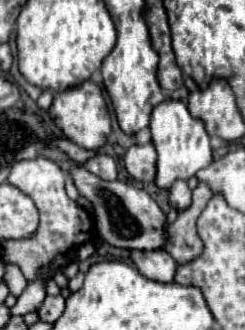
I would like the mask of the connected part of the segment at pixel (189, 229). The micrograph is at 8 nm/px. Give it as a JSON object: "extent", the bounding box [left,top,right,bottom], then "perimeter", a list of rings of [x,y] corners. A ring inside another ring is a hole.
{"extent":[164,183,212,265],"perimeter":[[[200,183],[192,193],[192,203],[184,209],[178,219],[168,227],[168,247],[164,247],[180,265],[186,265],[198,259],[204,253],[204,243],[196,231],[196,219],[200,217],[202,209],[210,201],[212,191],[206,183]]]}

